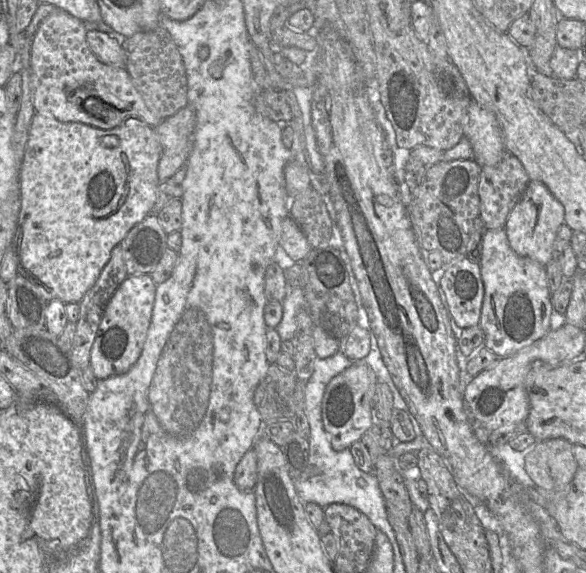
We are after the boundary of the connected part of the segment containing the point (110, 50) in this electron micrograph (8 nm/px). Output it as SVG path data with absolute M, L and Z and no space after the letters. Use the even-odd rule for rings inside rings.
M88 30L86 39L89 48L99 61L125 68L126 56L118 38L100 30Z

